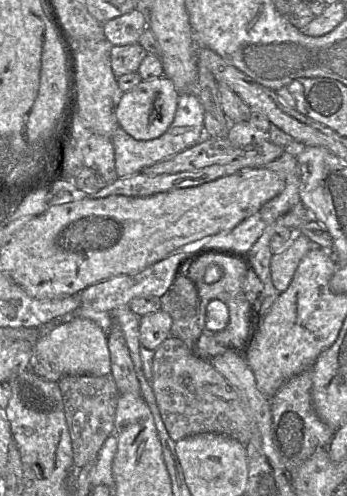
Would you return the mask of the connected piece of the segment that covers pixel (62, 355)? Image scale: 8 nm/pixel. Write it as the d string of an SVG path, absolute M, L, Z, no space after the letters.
M85 318L56 325L34 342L34 361L46 361L62 375L104 376L111 373L107 333L94 321Z

